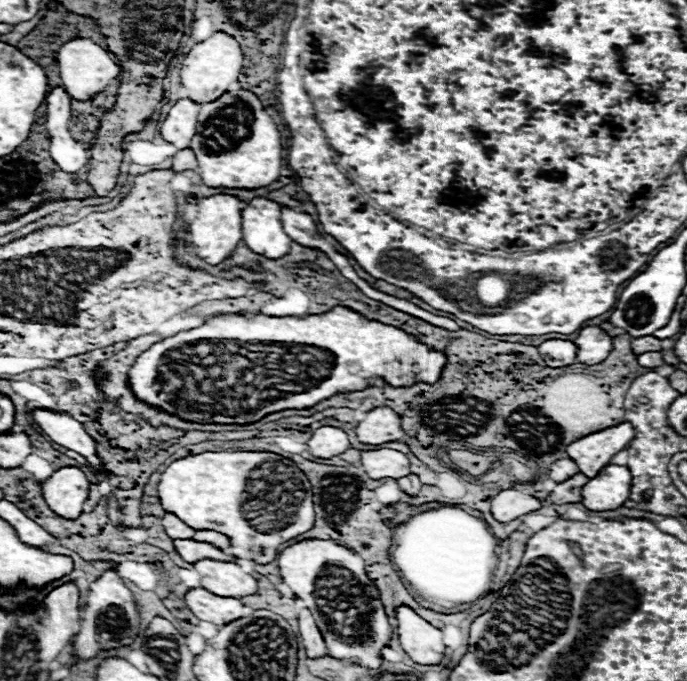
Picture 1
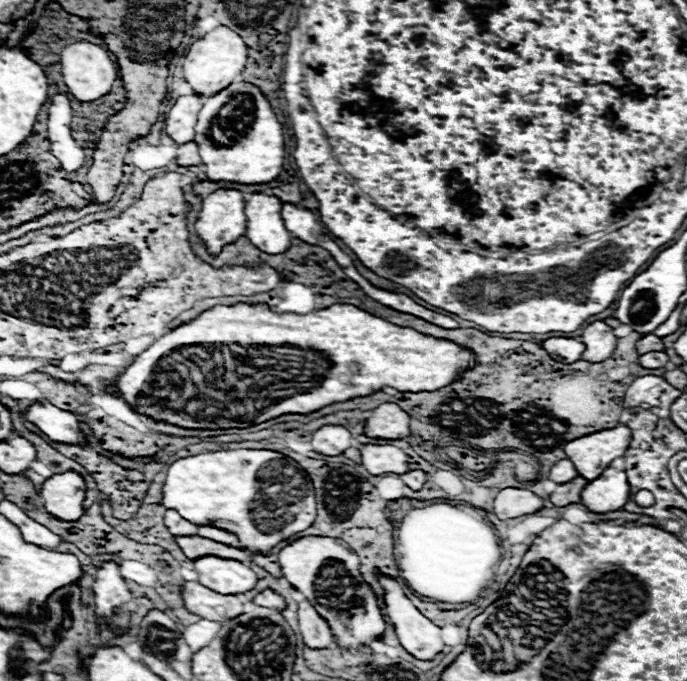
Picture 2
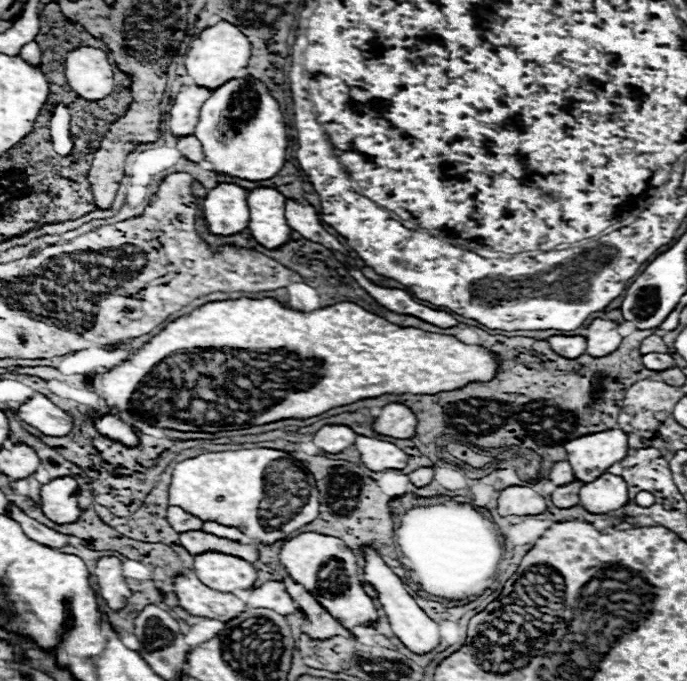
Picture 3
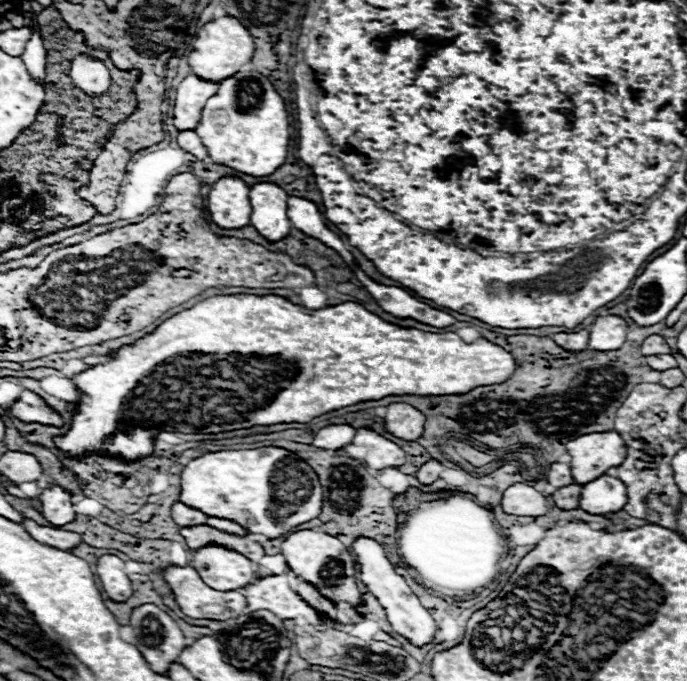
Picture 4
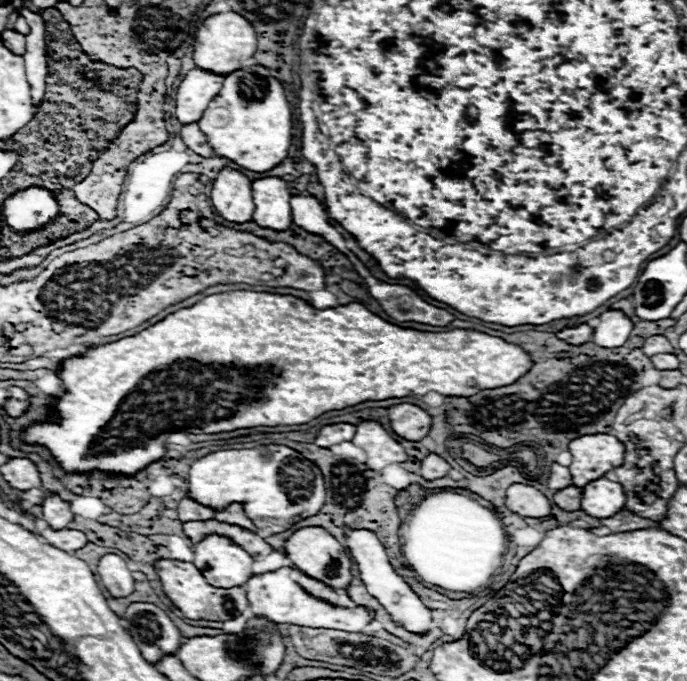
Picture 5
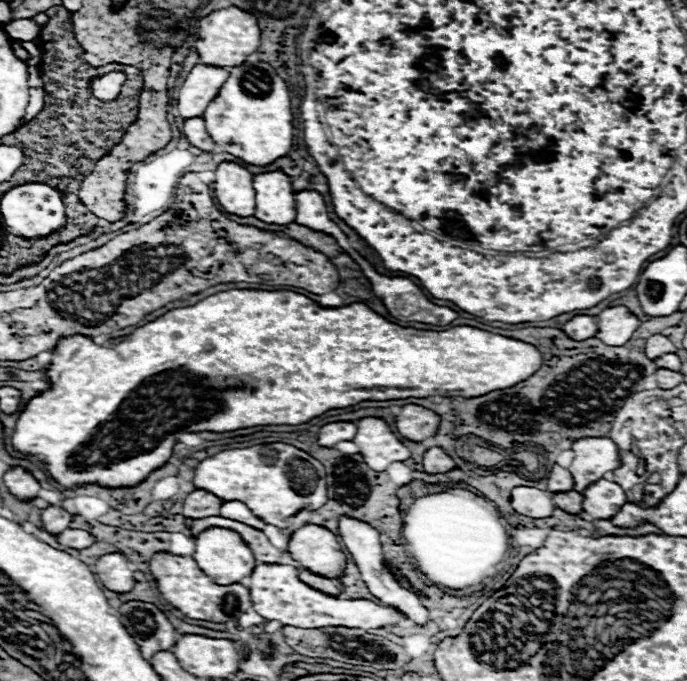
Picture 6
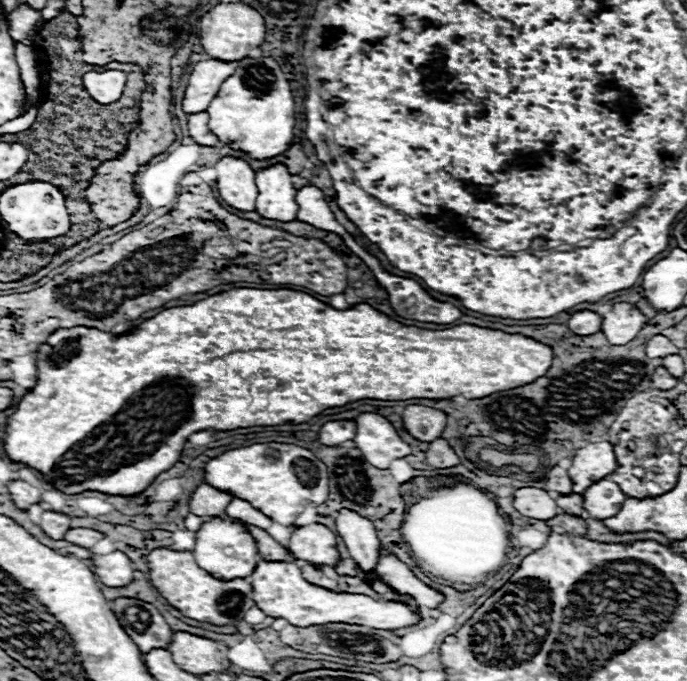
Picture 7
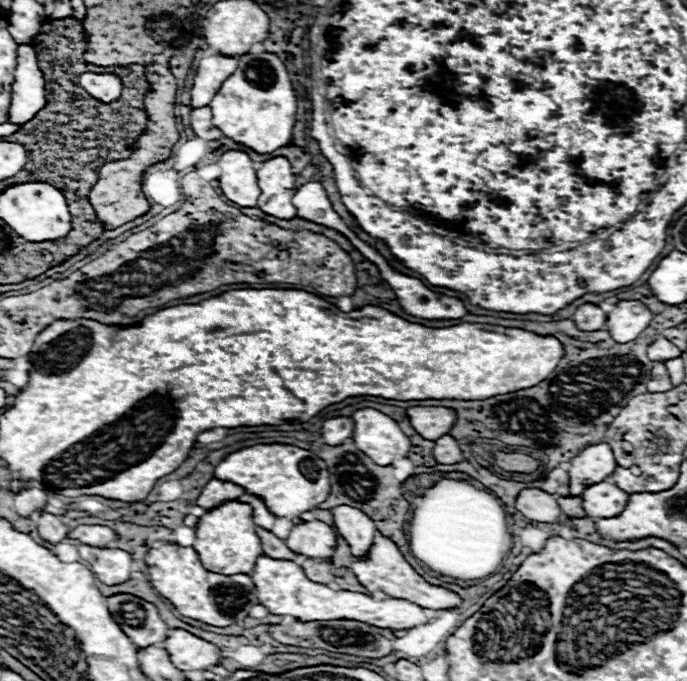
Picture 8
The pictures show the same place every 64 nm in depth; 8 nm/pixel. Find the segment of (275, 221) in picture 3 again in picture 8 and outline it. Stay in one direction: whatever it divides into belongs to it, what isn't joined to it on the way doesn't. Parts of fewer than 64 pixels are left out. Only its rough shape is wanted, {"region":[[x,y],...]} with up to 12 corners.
{"region":[[282,156],[258,168],[258,208],[296,218],[290,162]]}

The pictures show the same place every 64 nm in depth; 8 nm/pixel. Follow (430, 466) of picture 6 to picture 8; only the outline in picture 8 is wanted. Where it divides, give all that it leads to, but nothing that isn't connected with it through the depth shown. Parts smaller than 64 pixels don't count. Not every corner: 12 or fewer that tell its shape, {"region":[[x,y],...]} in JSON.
{"region":[[444,434],[434,442],[436,464],[464,460],[458,442]]}

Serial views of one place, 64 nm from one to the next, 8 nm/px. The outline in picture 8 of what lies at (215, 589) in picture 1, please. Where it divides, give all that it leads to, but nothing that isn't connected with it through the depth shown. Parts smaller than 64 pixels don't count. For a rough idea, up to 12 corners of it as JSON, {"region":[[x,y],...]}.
{"region":[[248,504],[200,516],[206,570],[250,574],[262,554]]}

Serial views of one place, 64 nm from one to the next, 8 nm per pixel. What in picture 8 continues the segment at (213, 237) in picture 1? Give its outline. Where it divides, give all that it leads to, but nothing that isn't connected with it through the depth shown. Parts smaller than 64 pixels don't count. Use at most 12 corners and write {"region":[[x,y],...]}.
{"region":[[246,152],[220,156],[222,194],[244,208],[260,196],[256,164]]}

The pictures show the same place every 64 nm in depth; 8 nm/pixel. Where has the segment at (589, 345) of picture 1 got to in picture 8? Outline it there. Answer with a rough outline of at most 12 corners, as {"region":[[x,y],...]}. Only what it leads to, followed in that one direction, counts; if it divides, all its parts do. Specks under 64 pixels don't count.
{"region":[[622,300],[608,314],[610,338],[626,344],[640,336],[652,312]]}

